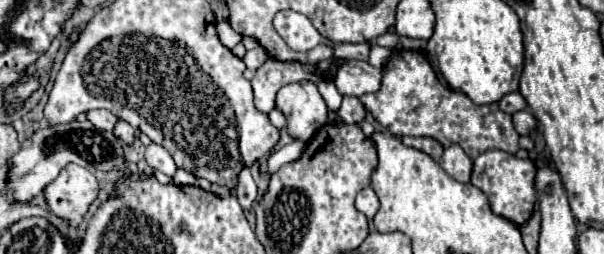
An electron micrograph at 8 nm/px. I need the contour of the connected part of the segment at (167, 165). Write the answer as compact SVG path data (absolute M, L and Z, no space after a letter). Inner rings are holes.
M150 143L146 147L146 163L156 169L156 171L162 171L166 173L168 177L172 177L176 173L176 165L174 165L174 159L172 155L162 147L162 145L156 145L156 143Z

